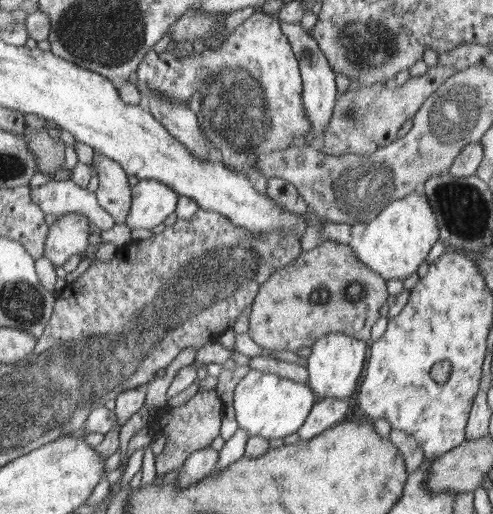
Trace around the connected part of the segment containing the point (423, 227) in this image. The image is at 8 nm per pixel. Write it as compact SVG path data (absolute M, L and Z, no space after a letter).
M417 192L388 204L376 218L369 219L367 223L332 223L322 220L320 243L332 241L352 246L355 256L369 270L388 282L404 280L417 272L439 238L436 216L426 196Z

